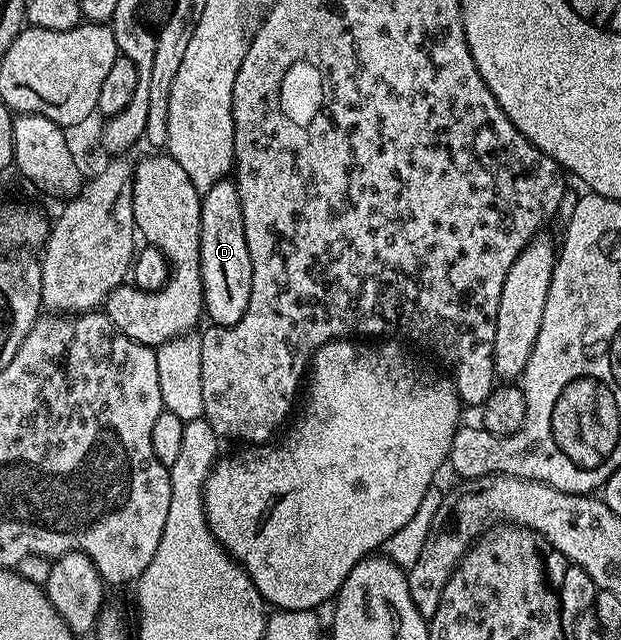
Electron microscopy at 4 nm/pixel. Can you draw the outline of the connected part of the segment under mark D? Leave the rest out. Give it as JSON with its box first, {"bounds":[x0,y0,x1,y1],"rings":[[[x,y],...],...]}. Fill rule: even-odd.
{"bounds":[200,178,252,329],"rings":[[[227,178],[216,182],[212,190],[202,196],[202,213],[200,214],[202,229],[200,230],[200,264],[202,266],[202,302],[205,315],[210,316],[211,325],[219,329],[231,328],[240,318],[244,318],[244,310],[248,310],[248,302],[252,294],[252,258],[248,254],[248,238],[244,238],[244,214],[240,206],[240,194],[233,179]]]}

